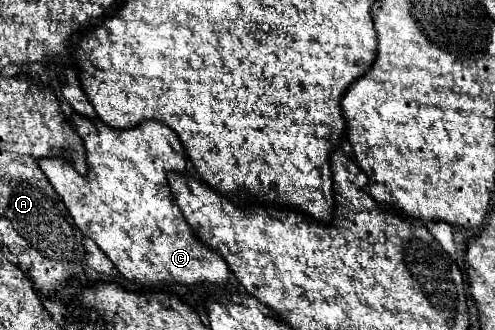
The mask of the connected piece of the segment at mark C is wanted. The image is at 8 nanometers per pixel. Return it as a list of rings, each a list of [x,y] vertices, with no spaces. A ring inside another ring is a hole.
[[[72,112],[70,118],[74,122],[78,136],[84,140],[86,146],[86,164],[88,164],[86,176],[80,176],[76,168],[66,158],[60,156],[42,158],[38,160],[38,166],[46,174],[58,196],[64,200],[76,226],[98,244],[98,248],[112,260],[116,270],[128,280],[134,280],[144,286],[172,284],[172,282],[186,286],[200,282],[226,284],[230,276],[226,262],[218,252],[212,252],[196,238],[194,230],[186,224],[182,210],[178,208],[166,180],[166,172],[186,170],[186,152],[176,132],[158,120],[144,120],[136,128],[118,130],[106,126],[100,118],[86,118],[80,116],[78,112]]]

